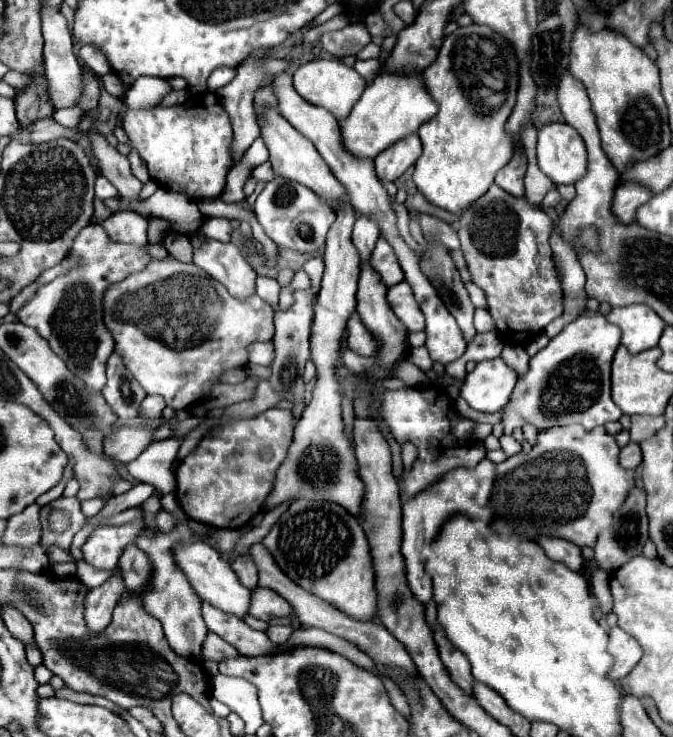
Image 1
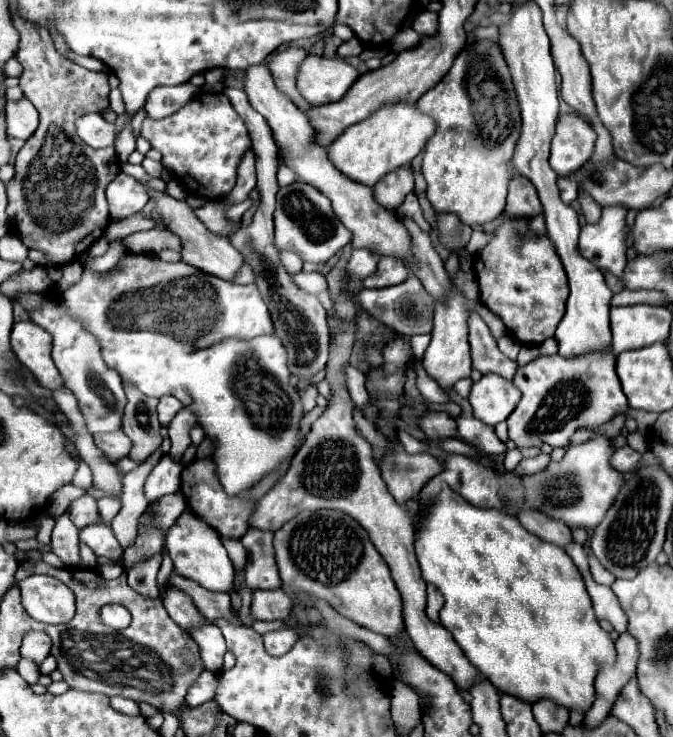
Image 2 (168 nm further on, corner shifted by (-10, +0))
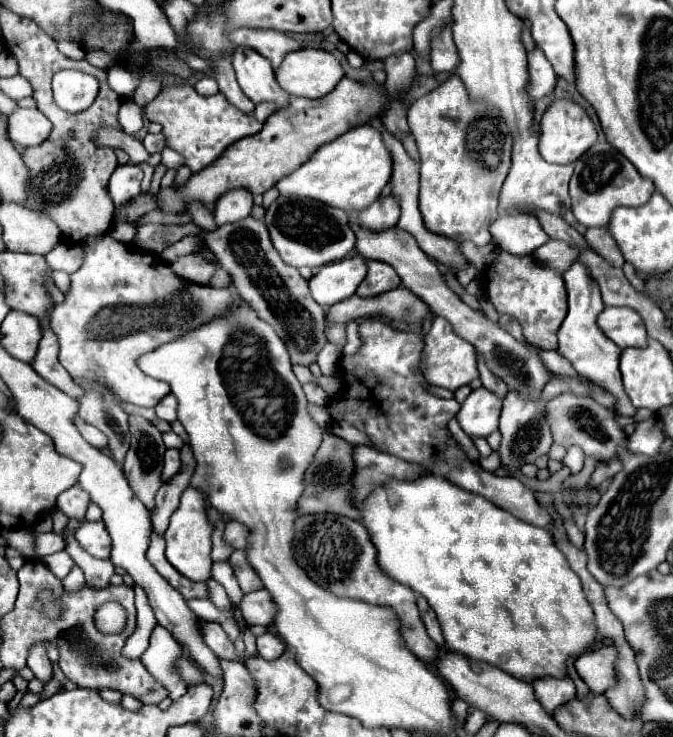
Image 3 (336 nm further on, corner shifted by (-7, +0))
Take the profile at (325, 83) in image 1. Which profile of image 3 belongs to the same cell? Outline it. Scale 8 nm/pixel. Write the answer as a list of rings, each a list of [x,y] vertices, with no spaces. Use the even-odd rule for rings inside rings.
[[[305,47],[301,51],[293,51],[285,57],[283,65],[275,71],[277,83],[295,97],[307,97],[307,99],[319,99],[325,97],[327,93],[331,93],[337,83],[345,77],[341,63],[325,49],[313,49],[313,47]]]

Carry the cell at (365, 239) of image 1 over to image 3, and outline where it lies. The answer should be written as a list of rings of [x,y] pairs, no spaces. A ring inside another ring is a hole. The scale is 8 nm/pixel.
[[[355,255],[321,267],[319,273],[315,273],[309,279],[309,289],[319,305],[331,307],[351,297],[365,275],[367,275],[367,259]]]

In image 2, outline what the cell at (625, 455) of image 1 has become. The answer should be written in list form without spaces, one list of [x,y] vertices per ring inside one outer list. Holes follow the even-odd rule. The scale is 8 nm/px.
[[[624,445],[624,447],[620,447],[620,449],[614,451],[614,455],[610,457],[610,465],[614,469],[618,469],[620,473],[628,473],[628,471],[634,471],[638,467],[640,457],[642,455],[638,451],[634,451],[632,447]]]

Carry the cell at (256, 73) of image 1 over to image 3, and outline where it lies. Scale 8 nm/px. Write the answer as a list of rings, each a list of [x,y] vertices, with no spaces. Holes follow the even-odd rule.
[[[237,187],[237,189],[231,189],[231,191],[223,193],[215,201],[211,213],[213,213],[215,223],[221,227],[225,223],[245,219],[251,213],[251,207],[253,207],[251,193],[247,189],[243,189],[243,187]]]

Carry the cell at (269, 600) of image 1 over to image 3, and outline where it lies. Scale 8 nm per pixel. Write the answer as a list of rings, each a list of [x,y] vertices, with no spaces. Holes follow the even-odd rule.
[[[267,589],[247,593],[247,595],[243,595],[243,599],[239,603],[241,615],[249,627],[251,625],[265,625],[265,627],[271,625],[275,619],[275,613],[277,613],[275,607],[277,605],[271,599],[271,595],[267,593]]]

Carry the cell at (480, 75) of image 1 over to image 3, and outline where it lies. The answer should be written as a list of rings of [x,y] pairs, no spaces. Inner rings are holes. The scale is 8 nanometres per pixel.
[[[449,75],[449,79],[443,85],[413,101],[413,105],[407,111],[407,123],[421,155],[419,209],[423,213],[427,229],[455,241],[469,239],[479,247],[487,245],[491,239],[489,225],[499,217],[499,191],[511,167],[513,139],[509,125],[501,119],[501,113],[489,103],[471,101],[467,89],[463,89],[463,81],[459,75]]]

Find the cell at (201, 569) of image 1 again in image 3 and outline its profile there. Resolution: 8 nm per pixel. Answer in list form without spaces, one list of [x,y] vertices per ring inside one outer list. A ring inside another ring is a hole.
[[[189,487],[187,491],[183,491],[181,495],[181,503],[177,507],[177,511],[171,515],[171,523],[169,529],[165,533],[165,541],[167,541],[167,549],[165,549],[165,557],[167,561],[187,579],[191,581],[209,581],[211,579],[211,525],[205,517],[205,501],[203,495]]]

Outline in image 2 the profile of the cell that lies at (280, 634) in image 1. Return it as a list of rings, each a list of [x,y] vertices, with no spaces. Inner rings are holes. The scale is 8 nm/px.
[[[284,627],[284,629],[278,629],[278,631],[266,633],[266,635],[264,635],[264,647],[266,647],[266,651],[268,651],[270,655],[278,657],[278,655],[288,653],[288,651],[294,647],[296,639],[298,639],[296,631],[290,629],[290,627]]]

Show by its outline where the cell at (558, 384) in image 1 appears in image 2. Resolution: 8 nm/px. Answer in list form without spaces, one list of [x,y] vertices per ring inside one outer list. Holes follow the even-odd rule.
[[[612,351],[588,353],[580,357],[562,357],[558,353],[550,357],[538,357],[532,363],[518,367],[512,383],[522,391],[522,399],[510,413],[506,423],[508,437],[516,443],[518,449],[540,447],[542,443],[548,443],[552,447],[564,447],[576,429],[594,429],[628,409],[626,395],[622,393],[620,379],[616,375],[616,355]]]

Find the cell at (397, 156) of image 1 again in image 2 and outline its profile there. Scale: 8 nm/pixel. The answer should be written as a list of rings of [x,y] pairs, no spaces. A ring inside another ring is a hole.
[[[402,167],[374,187],[374,199],[384,209],[396,211],[410,191],[414,191],[414,177],[408,167]]]

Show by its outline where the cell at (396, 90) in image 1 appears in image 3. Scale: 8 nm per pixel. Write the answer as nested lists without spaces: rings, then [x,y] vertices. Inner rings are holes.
[[[361,125],[323,145],[307,163],[303,163],[295,173],[283,177],[275,187],[279,193],[309,197],[343,211],[361,211],[381,195],[383,187],[391,181],[391,173],[393,157],[383,143],[383,133],[371,125]]]

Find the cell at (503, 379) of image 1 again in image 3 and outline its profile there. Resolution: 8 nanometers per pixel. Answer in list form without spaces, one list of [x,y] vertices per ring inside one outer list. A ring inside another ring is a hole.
[[[485,387],[469,393],[465,403],[457,413],[461,429],[469,437],[487,437],[499,429],[499,415],[503,409],[503,399]]]

